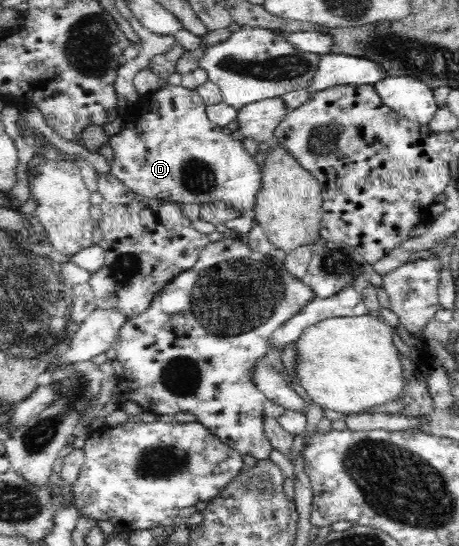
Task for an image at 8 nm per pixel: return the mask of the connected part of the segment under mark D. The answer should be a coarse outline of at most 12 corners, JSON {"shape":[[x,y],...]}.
{"shape":[[166,83],[109,136],[134,194],[248,214],[262,170]]}

